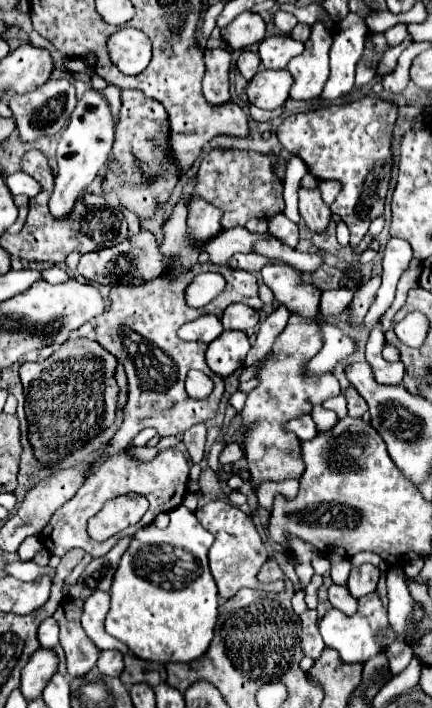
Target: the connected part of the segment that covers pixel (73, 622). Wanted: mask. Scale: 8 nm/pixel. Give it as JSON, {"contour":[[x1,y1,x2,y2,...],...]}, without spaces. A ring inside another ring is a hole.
{"contour":[[62,599,52,615,60,625,60,645,66,653,66,667,70,677,86,675,98,661,98,647,88,639,80,625,82,609,72,599]]}

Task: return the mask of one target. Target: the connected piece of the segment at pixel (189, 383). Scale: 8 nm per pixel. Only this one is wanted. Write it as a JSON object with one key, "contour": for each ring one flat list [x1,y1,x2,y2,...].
{"contour":[[190,370,185,380,185,389,192,398,205,398,213,390,213,381,198,370]]}

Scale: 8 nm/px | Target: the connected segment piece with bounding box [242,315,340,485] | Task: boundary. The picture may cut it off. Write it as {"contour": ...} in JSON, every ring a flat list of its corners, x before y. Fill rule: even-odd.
{"contour":[[290,315,286,329,274,343,272,353,262,361,262,371,258,373,260,385,248,393,246,407,242,409,242,423,246,431,246,459,250,473,258,483,262,481,282,481,282,479,300,479,304,463,298,455,298,437,294,433,282,431,282,423,310,413,314,405,322,403,340,393,338,379,332,373,320,375,316,379,304,377,304,365,322,349,320,329,316,319,304,319,300,315],[256,423,254,427,250,427]]}

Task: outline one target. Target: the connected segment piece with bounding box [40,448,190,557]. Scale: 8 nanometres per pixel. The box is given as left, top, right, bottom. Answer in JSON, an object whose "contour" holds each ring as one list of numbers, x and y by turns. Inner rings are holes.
{"contour":[[169,448,159,452,159,454,148,461,148,463,140,463,136,461,128,451,120,451,116,455,112,455,110,459,106,459,106,463,102,463,98,467,98,471,94,471,86,481,84,485,76,491,76,495,66,501,54,515,52,519,48,521,48,525,42,529,40,533,40,541,42,545,52,553,52,555,66,555,70,549,84,549,86,553,90,553,92,557,102,557,106,555,120,537,124,535,134,535,138,529,150,525,158,513,168,513,172,511,174,507,182,505,184,501,184,495,186,495,186,485,188,485,188,473,190,473,190,467,188,467,188,461,184,454,176,449],[124,493,138,493,142,497,148,499,150,507,148,507,148,515,144,515,140,519,140,523,136,523,134,527,130,529,124,529,120,533,116,533,114,537,106,539,104,543,96,543,92,537,88,537,86,533,86,525,88,525,88,519,94,517,102,505,112,499,112,497,118,497,118,495,124,495]]}

